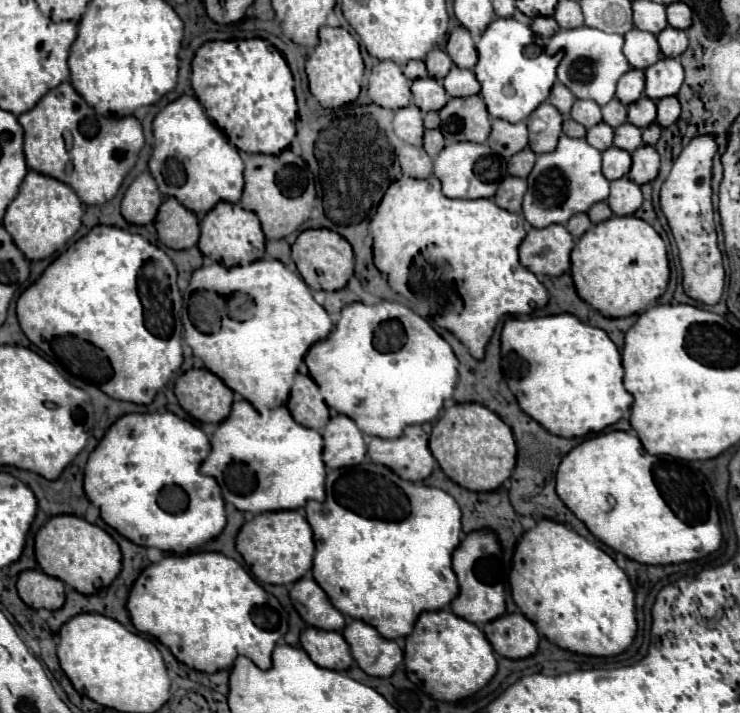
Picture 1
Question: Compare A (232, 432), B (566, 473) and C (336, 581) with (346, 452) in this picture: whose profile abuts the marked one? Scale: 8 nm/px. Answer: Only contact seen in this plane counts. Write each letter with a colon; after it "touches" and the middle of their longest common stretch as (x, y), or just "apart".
A: touches (323, 458)
B: apart
C: touches (347, 466)

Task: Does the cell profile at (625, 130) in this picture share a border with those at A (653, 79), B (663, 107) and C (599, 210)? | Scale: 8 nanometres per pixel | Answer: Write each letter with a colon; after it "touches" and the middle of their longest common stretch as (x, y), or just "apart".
A: apart
B: apart
C: apart

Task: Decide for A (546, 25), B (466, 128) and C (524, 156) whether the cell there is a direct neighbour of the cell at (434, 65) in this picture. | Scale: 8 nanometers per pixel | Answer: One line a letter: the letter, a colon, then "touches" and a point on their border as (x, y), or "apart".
A: apart
B: apart
C: apart

